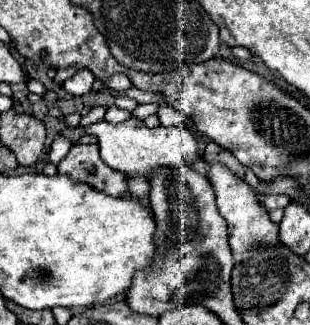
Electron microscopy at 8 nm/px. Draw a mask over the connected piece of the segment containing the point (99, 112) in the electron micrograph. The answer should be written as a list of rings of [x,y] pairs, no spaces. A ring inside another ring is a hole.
[[[94,107],[86,117],[82,117],[80,127],[88,127],[88,125],[92,125],[92,123],[100,121],[100,119],[104,117],[104,113],[106,113],[106,107]]]

